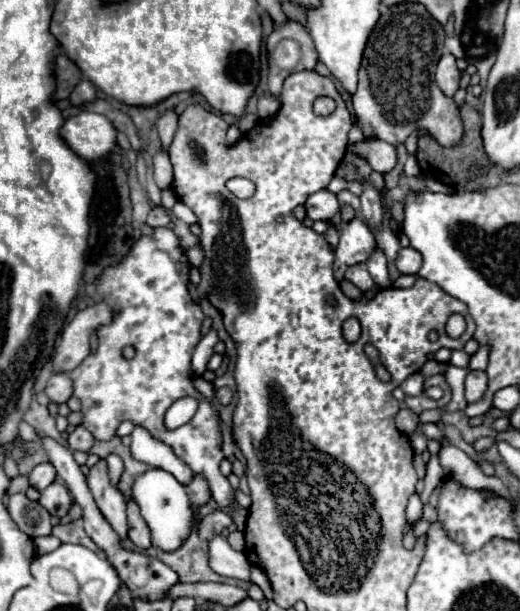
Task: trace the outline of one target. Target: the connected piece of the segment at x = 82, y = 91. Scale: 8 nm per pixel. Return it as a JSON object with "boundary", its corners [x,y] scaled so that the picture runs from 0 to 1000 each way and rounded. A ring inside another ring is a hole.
{"boundary":[[[156,128],[144,147],[133,154],[137,170],[156,170],[156,167],[179,167],[183,164],[183,144],[167,128]]]}

